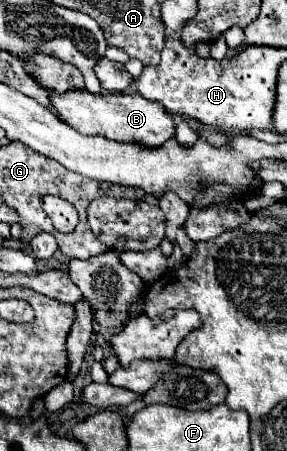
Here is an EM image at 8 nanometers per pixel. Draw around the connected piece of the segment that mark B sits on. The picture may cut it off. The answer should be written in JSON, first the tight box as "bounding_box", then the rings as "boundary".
{"bounding_box":[47,89,175,147],"boundary":[[[47,89],[51,107],[59,113],[59,117],[77,129],[83,135],[105,135],[107,139],[123,141],[123,143],[139,143],[147,147],[159,147],[167,139],[175,135],[173,117],[165,111],[165,107],[157,101],[143,99],[141,95],[127,95],[127,93],[111,93],[111,95],[91,95],[85,89],[71,89],[65,93],[57,93]]]}

